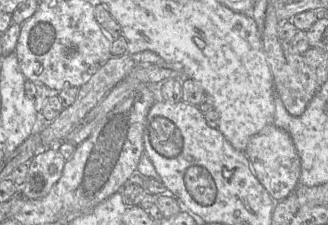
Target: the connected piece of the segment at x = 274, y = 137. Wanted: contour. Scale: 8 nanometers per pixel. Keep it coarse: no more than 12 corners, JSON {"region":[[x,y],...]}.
{"region":[[271,124],[244,152],[276,202],[299,186],[301,160],[288,132]]}

